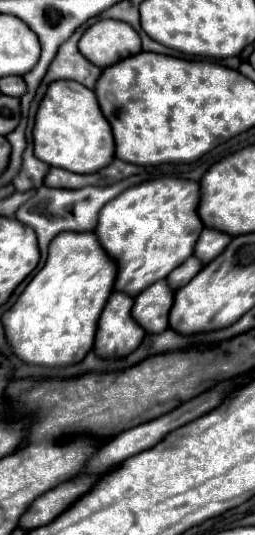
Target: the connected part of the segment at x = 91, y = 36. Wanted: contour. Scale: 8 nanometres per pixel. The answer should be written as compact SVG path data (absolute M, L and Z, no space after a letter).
M101 20L85 30L79 40L79 52L97 68L105 70L119 60L141 52L139 34L119 20Z

